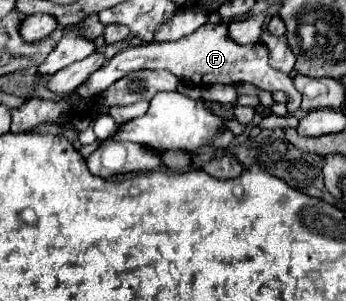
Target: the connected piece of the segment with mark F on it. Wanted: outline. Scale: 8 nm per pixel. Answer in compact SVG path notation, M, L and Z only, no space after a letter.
M211 23L199 27L195 33L173 41L173 43L145 43L137 47L127 47L113 55L103 67L99 67L81 87L75 91L77 101L89 103L91 99L99 97L101 91L105 91L109 85L113 85L117 79L129 75L131 71L139 69L167 69L171 71L177 79L193 83L197 87L213 85L213 83L229 83L229 85L239 85L239 83L253 83L259 89L265 91L283 91L287 95L287 111L293 115L299 111L301 105L301 93L295 89L293 79L277 69L273 69L267 61L267 45L263 43L253 43L253 45L237 45L229 37L229 29L223 23Z

